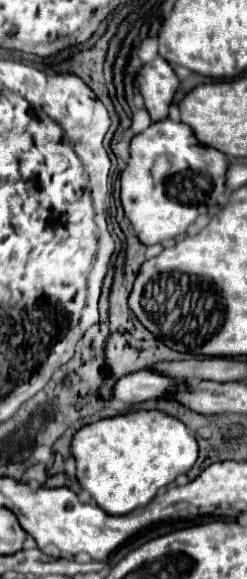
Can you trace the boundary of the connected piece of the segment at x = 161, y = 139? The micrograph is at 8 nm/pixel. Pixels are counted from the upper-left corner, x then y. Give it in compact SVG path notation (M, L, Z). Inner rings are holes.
M166 118L136 134L130 142L128 166L120 176L120 198L138 240L150 246L184 234L200 214L206 214L208 208L216 206L222 198L226 168L226 156L214 148L198 144L192 130L182 122L172 122ZM158 156L166 156L170 160L170 170L160 182L156 182L152 176L152 166Z

